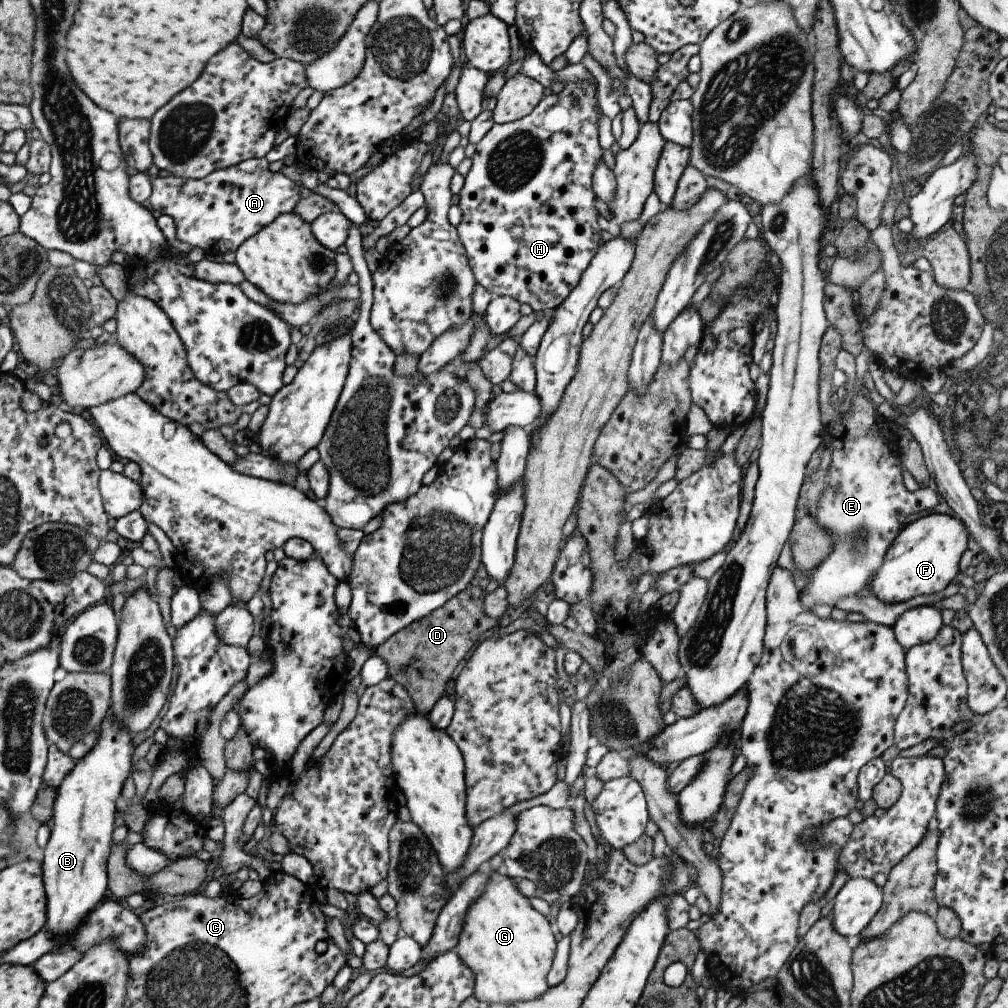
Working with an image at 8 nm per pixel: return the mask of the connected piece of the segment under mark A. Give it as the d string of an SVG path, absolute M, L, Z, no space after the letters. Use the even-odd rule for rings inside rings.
M265 157L250 158L229 168L217 169L201 179L183 179L175 176L154 176L151 192L147 198L147 207L158 216L167 214L173 219L175 236L182 243L193 248L201 248L205 254L227 254L235 252L239 244L245 242L249 236L259 232L263 226L273 222L277 216L292 212L297 204L301 185L289 180L281 172L271 172Z

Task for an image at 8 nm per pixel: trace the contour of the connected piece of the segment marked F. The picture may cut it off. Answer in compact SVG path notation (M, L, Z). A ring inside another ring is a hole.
M929 513L906 524L887 548L867 591L885 604L937 594L957 575L959 558L967 550L967 536L969 534L963 522L945 513Z

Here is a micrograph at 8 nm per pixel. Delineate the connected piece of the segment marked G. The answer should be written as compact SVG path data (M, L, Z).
M495 871L489 873L487 882L483 884L483 892L477 900L473 900L463 916L461 932L457 938L454 951L459 960L473 972L473 996L478 1002L505 1004L527 999L539 998L547 990L545 976L551 968L551 962L556 950L553 932L549 928L547 918L537 912L527 897L517 888L518 881L511 880L507 875Z

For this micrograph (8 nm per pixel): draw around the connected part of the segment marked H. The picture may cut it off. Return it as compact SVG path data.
M583 80L583 82L564 82L563 88L557 94L544 96L539 100L537 106L523 118L505 123L493 123L489 132L475 144L475 152L470 157L471 166L463 178L462 188L458 192L457 206L461 210L461 222L455 226L459 242L463 245L469 268L471 268L476 284L483 286L492 296L507 295L520 304L527 304L532 312L543 312L559 306L566 296L575 288L583 270L587 268L593 254L599 248L601 229L597 224L597 210L595 210L595 193L591 186L591 176L599 160L601 159L602 148L598 143L596 82Z

